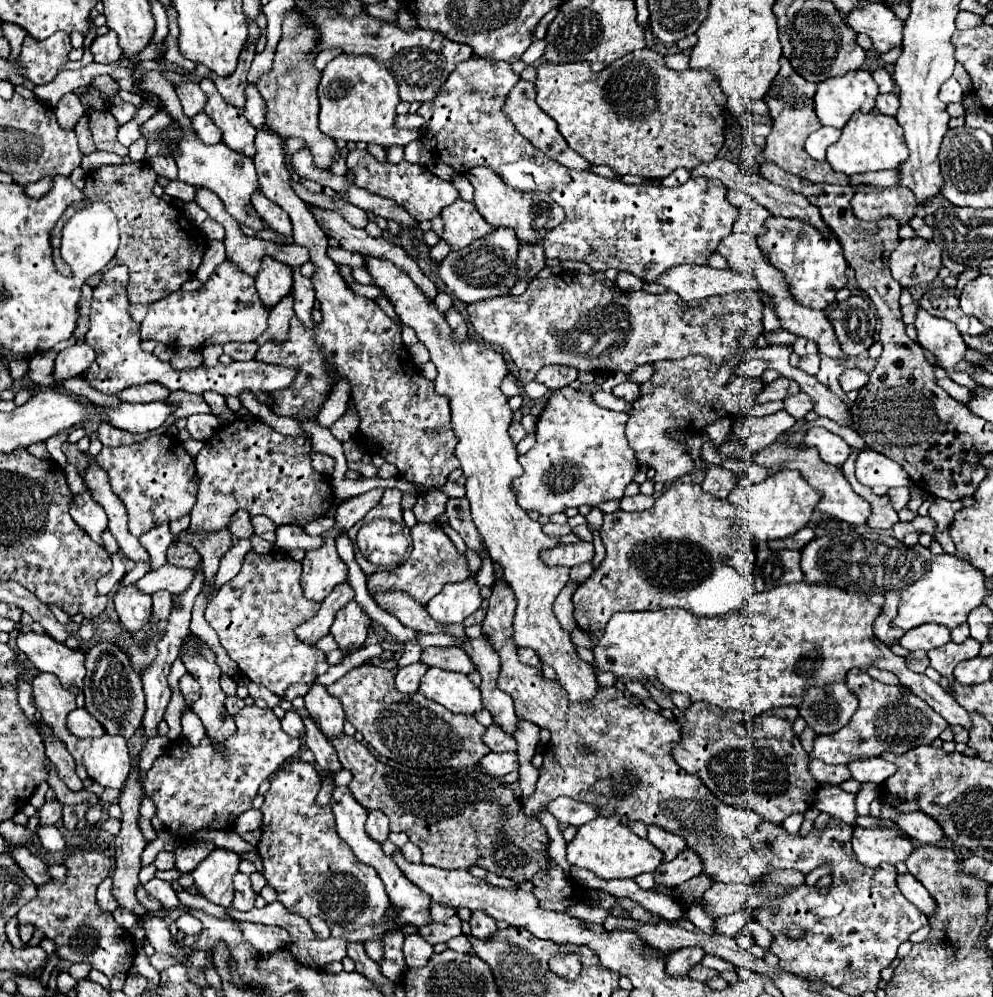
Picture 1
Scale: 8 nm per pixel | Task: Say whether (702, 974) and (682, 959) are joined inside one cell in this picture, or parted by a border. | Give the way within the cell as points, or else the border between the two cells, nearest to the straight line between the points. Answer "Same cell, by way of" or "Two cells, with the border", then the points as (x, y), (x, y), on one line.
Two cells, with the border (688, 977), (691, 968), (694, 968), (697, 964), (701, 963)

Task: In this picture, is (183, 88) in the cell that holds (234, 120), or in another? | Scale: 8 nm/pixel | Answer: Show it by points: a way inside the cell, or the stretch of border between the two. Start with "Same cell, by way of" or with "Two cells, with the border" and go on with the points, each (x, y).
Two cells, with the border (199, 83), (201, 90), (205, 92), (208, 98), (207, 104), (205, 104), (204, 111)

